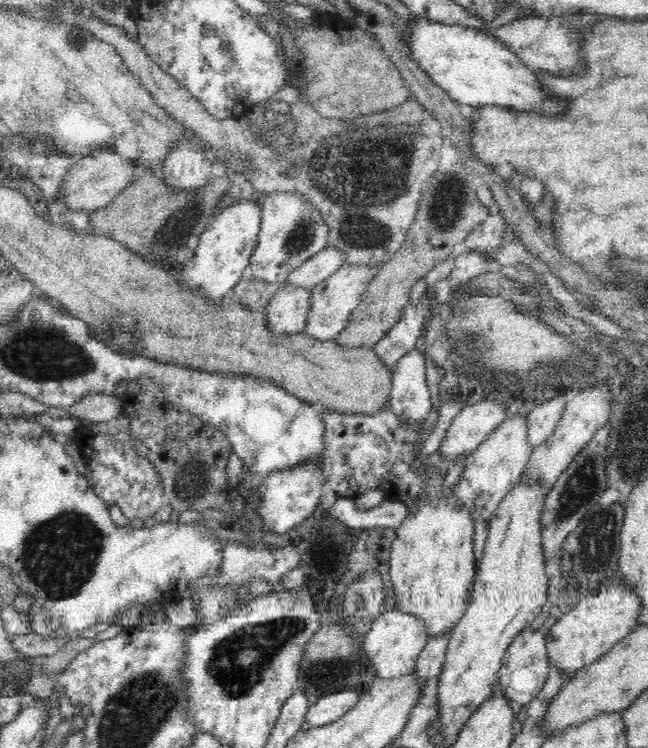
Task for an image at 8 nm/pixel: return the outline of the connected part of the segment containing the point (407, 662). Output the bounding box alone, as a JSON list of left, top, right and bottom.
[364,608,430,676]

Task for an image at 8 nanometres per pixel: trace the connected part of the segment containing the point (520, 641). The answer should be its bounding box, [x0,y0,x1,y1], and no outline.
[497,627,550,708]

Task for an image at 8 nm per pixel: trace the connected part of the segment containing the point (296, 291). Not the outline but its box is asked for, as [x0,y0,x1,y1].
[266,281,314,333]

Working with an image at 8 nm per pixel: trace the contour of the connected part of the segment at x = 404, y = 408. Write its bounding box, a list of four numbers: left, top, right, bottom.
[388,348,432,423]

